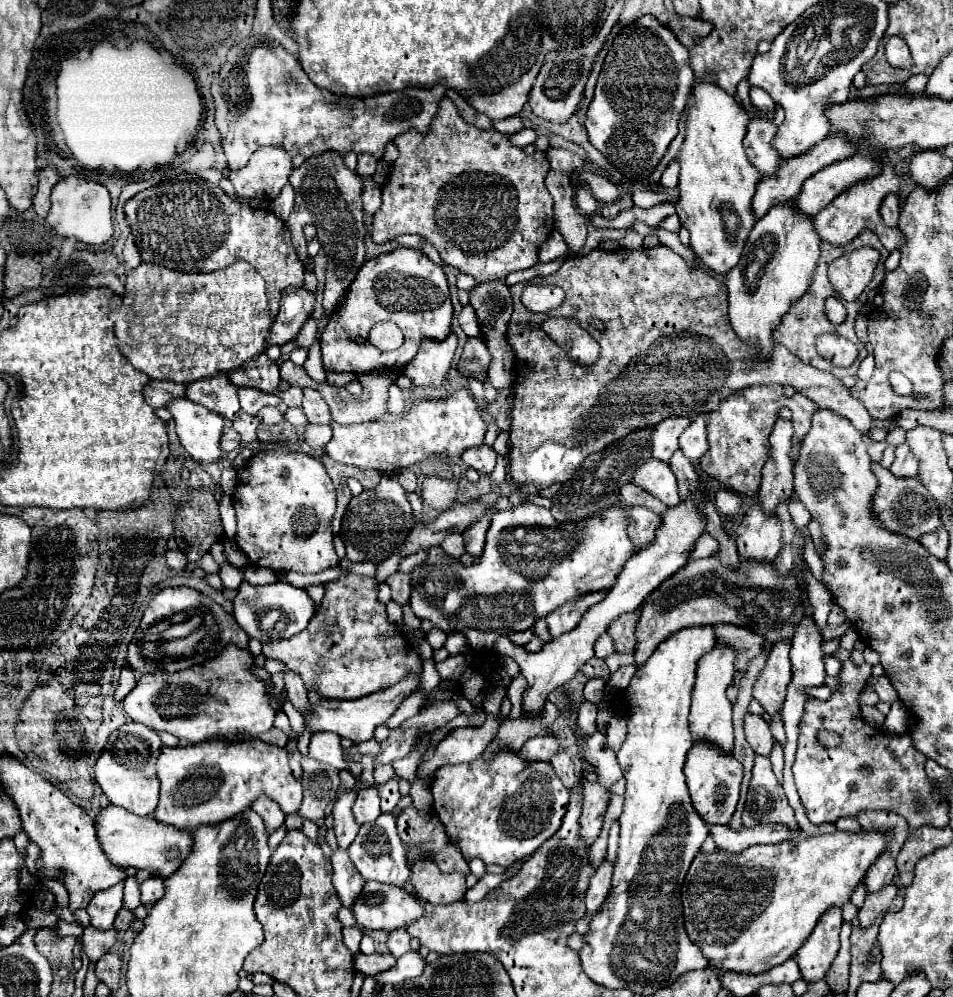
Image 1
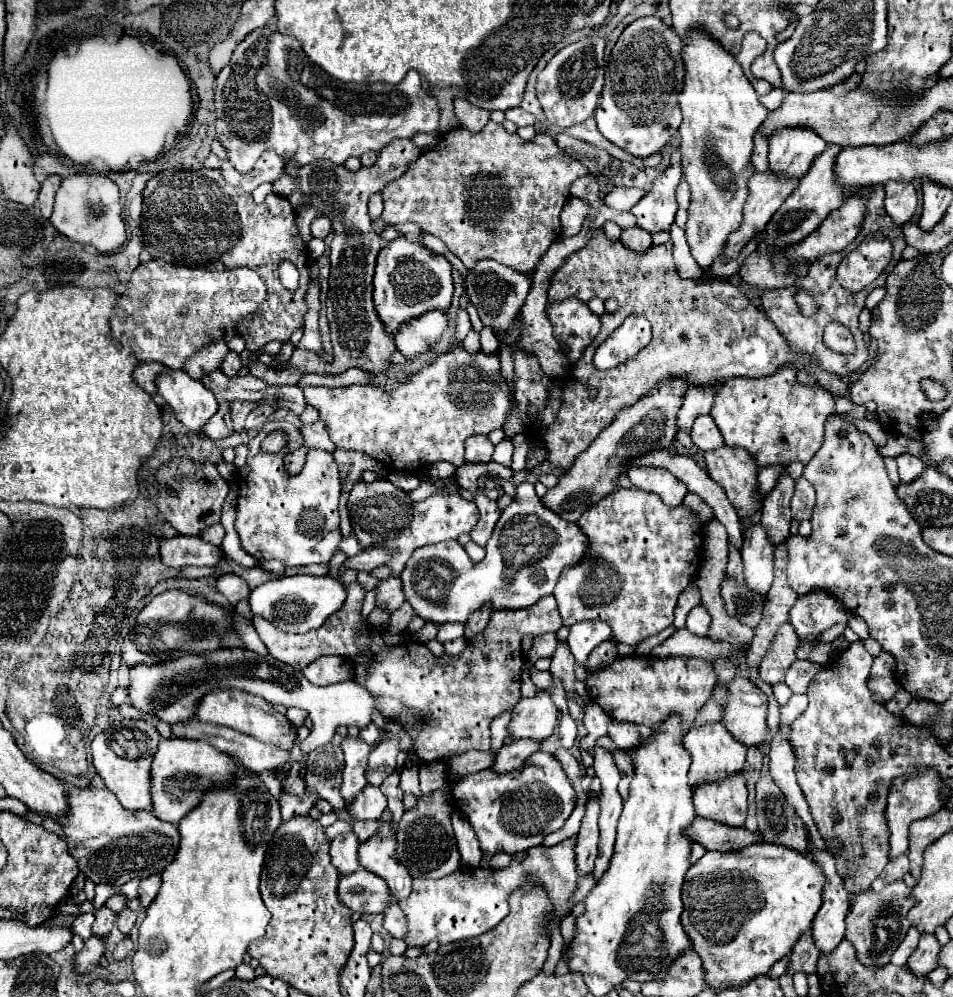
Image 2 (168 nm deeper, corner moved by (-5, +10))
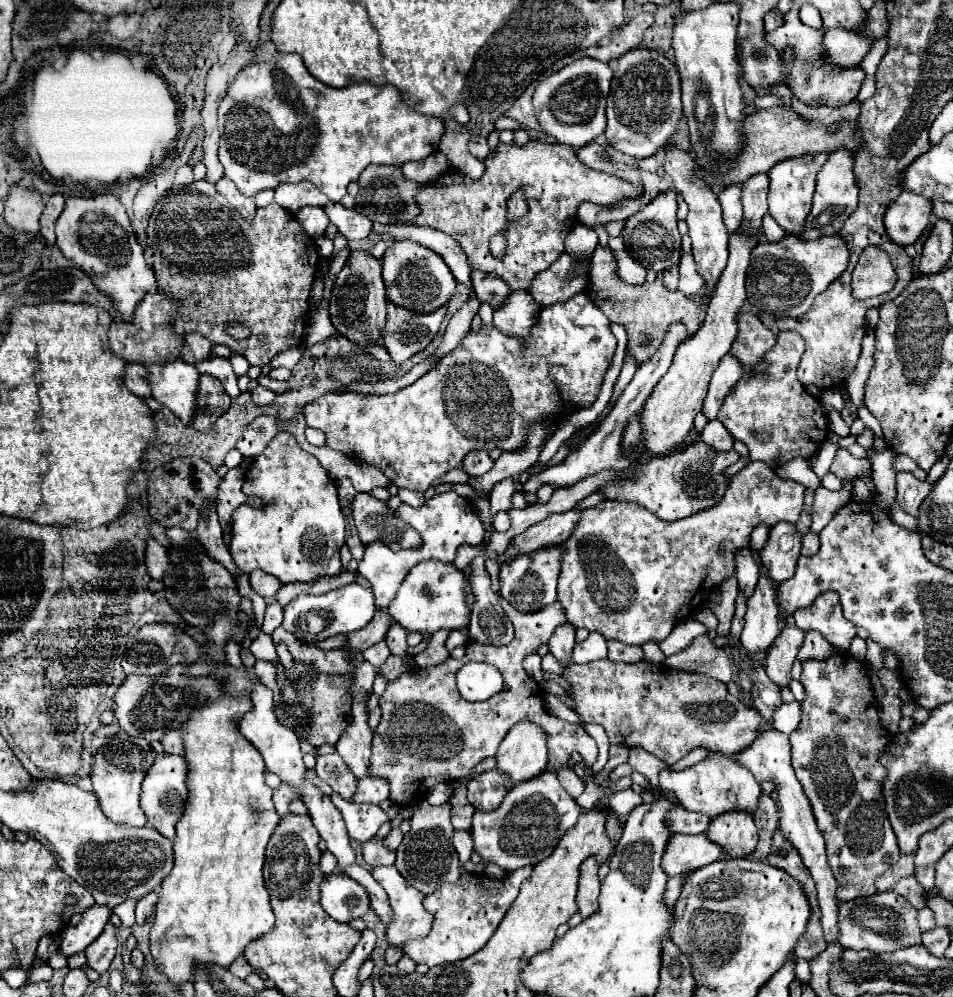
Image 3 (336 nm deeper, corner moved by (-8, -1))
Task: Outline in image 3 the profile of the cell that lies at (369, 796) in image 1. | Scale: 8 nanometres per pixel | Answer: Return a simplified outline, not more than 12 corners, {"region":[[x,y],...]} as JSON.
{"region":[[332,794],[350,838],[360,844],[390,820],[378,804],[354,804]]}

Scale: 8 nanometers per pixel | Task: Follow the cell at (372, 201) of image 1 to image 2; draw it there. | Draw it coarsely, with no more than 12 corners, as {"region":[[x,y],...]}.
{"region":[[375,193],[369,199],[369,215],[377,219],[383,211],[383,197]]}

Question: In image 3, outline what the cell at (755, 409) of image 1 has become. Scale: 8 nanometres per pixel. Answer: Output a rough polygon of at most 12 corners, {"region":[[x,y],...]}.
{"region":[[780,332],[766,374],[742,376],[718,412],[776,468],[814,458],[820,400],[796,378],[804,340]]}

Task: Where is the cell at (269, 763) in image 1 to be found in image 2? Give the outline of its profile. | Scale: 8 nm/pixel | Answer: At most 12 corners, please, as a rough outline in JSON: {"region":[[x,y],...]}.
{"region":[[161,739],[155,817],[177,825],[237,765],[205,741]]}

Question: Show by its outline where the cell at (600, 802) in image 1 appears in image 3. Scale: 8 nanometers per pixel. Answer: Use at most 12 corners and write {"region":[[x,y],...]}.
{"region":[[598,860],[580,866],[576,904],[582,918],[598,910]]}

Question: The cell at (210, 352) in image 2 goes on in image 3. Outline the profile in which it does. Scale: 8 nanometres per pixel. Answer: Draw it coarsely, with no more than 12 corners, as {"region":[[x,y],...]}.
{"region":[[186,334],[182,358],[188,364],[212,356],[212,344],[196,334]]}

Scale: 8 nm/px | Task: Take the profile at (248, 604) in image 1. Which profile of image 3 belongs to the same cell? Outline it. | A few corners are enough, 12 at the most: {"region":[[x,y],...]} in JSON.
{"region":[[350,584],[284,606],[282,628],[320,642],[360,630],[372,590]]}

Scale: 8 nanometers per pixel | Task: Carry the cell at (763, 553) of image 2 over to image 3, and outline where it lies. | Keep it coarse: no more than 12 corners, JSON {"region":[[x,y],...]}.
{"region":[[760,574],[740,642],[768,650],[780,634],[776,590]]}

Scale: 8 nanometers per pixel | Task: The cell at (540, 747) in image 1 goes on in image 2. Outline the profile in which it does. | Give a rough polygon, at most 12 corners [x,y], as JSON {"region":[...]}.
{"region":[[529,739],[503,745],[495,753],[497,773],[521,767],[539,749]]}

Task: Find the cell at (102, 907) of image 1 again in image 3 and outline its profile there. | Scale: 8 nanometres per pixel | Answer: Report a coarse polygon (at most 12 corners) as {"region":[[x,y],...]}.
{"region":[[116,928],[104,932],[86,948],[88,966],[106,972],[118,950]]}

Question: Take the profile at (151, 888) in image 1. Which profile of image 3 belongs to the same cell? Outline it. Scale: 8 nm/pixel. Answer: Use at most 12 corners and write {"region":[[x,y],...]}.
{"region":[[150,892],[136,906],[136,922],[144,924],[154,914],[158,894]]}

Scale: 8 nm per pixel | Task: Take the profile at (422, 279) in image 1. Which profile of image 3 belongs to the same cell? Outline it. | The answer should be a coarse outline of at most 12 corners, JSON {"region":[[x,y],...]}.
{"region":[[412,240],[382,258],[386,300],[420,314],[448,304],[456,278]]}

